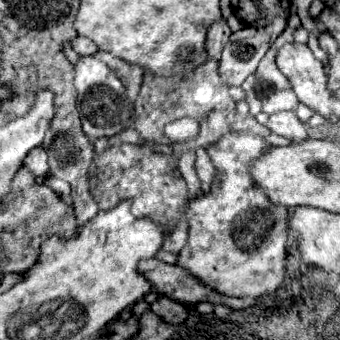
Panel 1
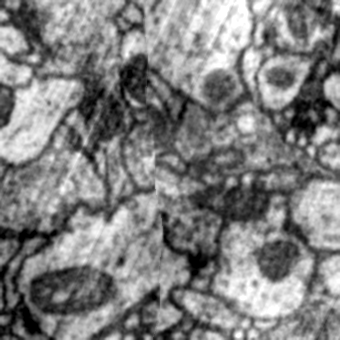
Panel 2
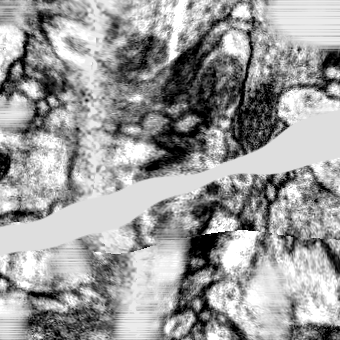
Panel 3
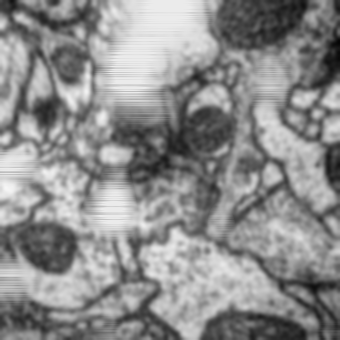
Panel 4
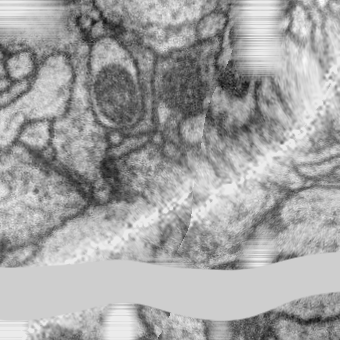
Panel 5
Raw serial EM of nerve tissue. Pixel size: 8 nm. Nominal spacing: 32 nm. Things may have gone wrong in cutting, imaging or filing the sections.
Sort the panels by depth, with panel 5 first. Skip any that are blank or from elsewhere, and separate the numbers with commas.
5, 4, 1, 2, 3

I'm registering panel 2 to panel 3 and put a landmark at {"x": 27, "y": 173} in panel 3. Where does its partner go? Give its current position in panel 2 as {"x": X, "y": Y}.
{"x": 329, "y": 217}

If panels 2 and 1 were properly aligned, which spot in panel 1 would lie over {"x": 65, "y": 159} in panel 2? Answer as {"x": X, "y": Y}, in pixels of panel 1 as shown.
{"x": 31, "y": 200}

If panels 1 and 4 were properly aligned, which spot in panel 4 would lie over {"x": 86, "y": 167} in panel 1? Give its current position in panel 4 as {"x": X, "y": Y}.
{"x": 221, "y": 189}

